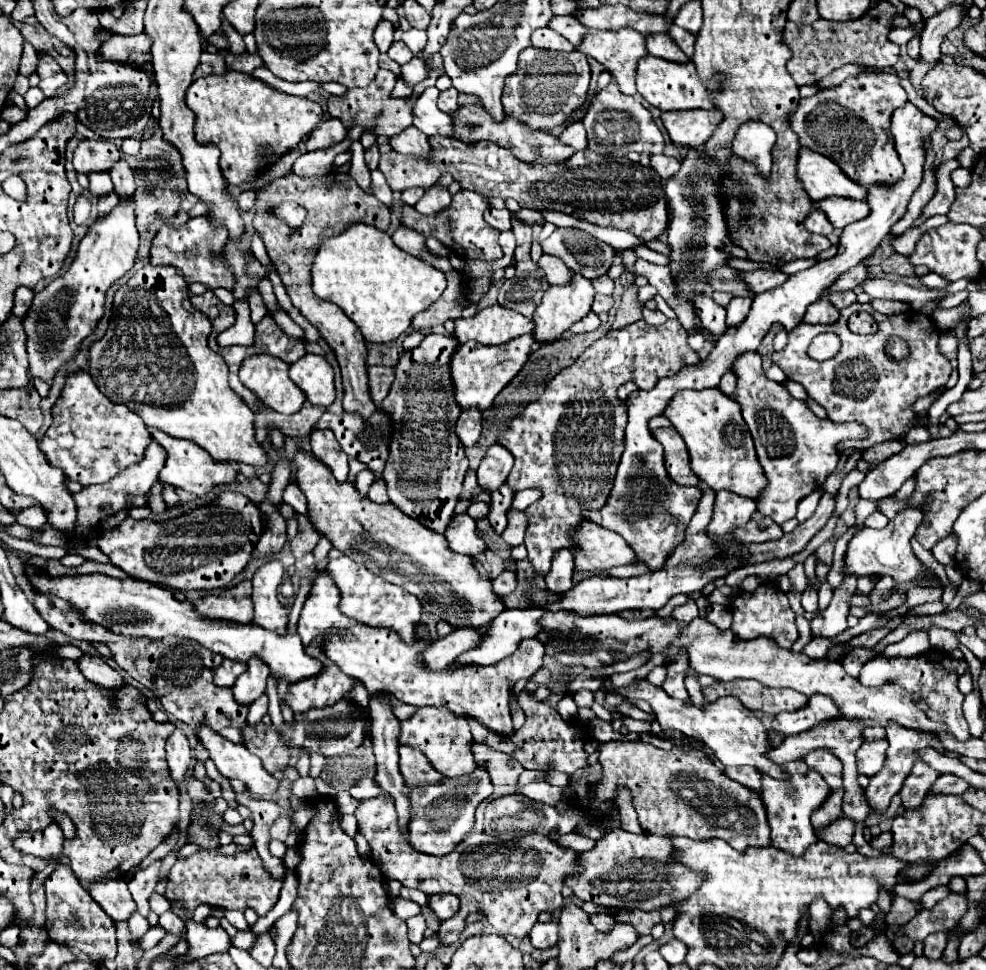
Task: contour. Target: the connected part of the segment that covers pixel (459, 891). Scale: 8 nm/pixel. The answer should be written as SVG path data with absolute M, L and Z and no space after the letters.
M389 794L363 800L355 816L359 820L359 832L371 844L373 862L387 878L399 880L407 888L419 888L421 892L449 892L461 900L457 914L441 922L437 932L439 946L453 946L459 942L459 936L465 930L465 918L475 910L485 912L489 924L501 936L527 936L537 922L537 914L561 910L563 878L577 872L577 854L557 846L555 840L549 840L543 834L529 834L505 842L489 834L469 834L453 852L445 856L421 854L403 838L397 826L393 796Z

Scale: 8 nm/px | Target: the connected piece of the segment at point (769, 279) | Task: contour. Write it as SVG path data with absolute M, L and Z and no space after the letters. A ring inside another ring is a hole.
M755 270L755 272L743 272L743 280L751 286L755 294L773 290L775 286L781 286L781 282L787 282L789 276L783 272L771 272L771 270Z

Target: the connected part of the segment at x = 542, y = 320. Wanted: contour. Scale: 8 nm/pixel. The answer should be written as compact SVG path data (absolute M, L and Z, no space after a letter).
M573 272L571 280L569 280L565 286L549 286L547 292L543 294L541 304L539 304L537 310L535 310L535 316L533 316L533 322L535 322L535 338L537 338L539 342L559 340L561 334L563 334L573 322L581 320L581 318L591 310L593 298L595 298L595 288L593 288L593 284L591 284L591 280L585 278L583 274L577 274L577 272Z

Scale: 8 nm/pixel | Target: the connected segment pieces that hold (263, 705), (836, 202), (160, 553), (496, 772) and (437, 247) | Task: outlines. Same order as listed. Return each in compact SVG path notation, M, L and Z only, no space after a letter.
M261 696L261 698L257 698L257 702L253 702L251 704L251 708L249 708L249 716L247 716L247 724L249 726L257 726L259 722L261 722L261 718L265 716L265 712L267 712L267 696Z
M825 198L817 204L827 214L829 222L839 230L845 228L847 224L853 224L853 222L869 216L867 202L859 202L859 200L851 200L851 198Z
M223 492L215 504L175 520L149 522L127 518L117 528L103 532L97 546L115 566L137 580L179 590L217 590L229 588L231 580L247 566L261 530L259 506L237 492Z
M479 744L473 746L473 754L475 754L475 762L487 768L493 786L515 786L517 784L517 778L523 772L523 766L519 762Z
M429 236L429 238L426 239L426 246L433 254L449 257L452 253L451 250L439 242L435 236Z

